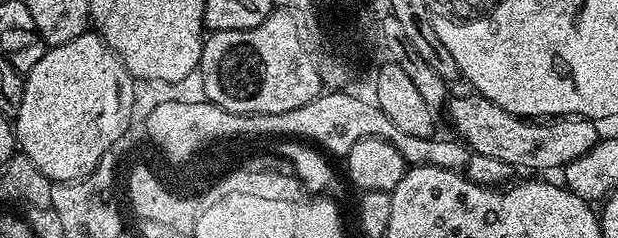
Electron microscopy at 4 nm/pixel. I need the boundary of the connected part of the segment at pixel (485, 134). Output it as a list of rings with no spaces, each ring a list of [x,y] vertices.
[[[478,94],[450,97],[445,113],[455,127],[454,135],[467,144],[473,152],[485,154],[489,158],[498,158],[512,170],[528,168],[531,174],[547,174],[550,168],[562,170],[569,162],[589,154],[593,146],[601,139],[600,125],[593,120],[577,116],[551,118],[546,122],[536,122],[531,118],[514,116],[501,106],[489,102],[489,98]]]

